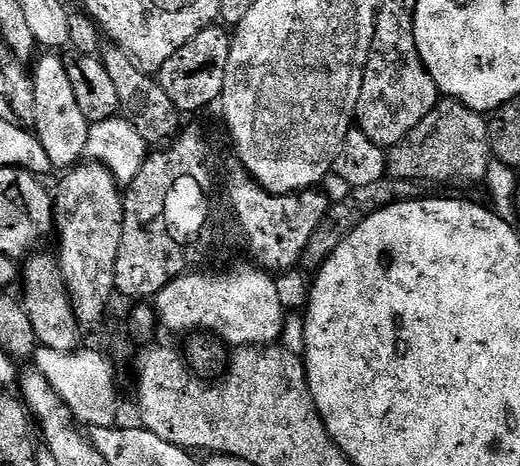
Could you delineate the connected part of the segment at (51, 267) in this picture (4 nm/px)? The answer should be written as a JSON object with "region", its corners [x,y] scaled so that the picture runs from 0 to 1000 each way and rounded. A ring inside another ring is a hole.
{"region":[[[58,545],[40,573],[40,648],[56,689],[62,691],[69,734],[87,747],[106,749],[112,755],[148,753],[156,742],[158,695],[152,691],[138,663],[135,633],[127,627],[119,582],[112,558],[98,545]]]}

